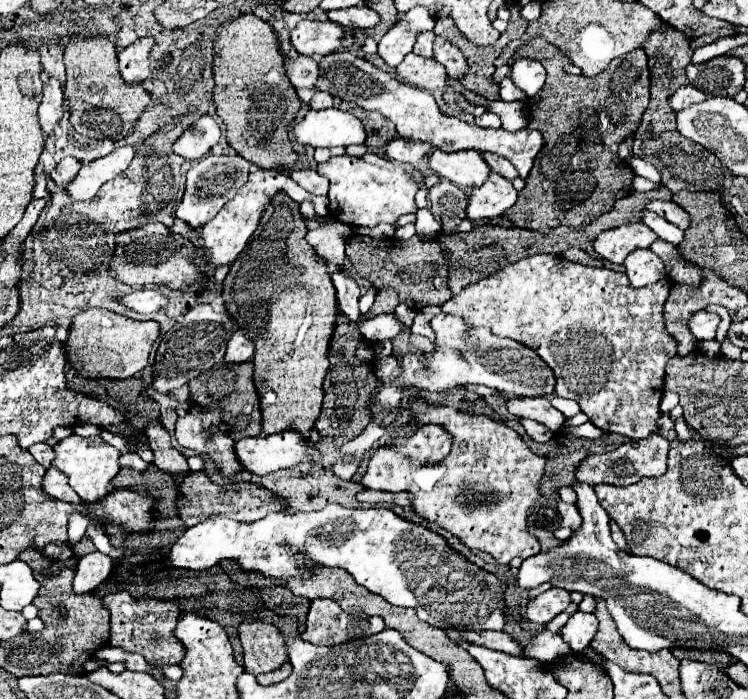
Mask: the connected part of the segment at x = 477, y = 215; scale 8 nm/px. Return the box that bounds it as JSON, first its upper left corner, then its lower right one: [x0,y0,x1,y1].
[466,171,518,221]

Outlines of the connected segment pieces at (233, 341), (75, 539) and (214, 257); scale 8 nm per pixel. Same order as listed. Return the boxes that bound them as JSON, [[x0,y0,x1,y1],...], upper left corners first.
[[224,329,254,363],[68,512,89,546],[200,171,286,265]]

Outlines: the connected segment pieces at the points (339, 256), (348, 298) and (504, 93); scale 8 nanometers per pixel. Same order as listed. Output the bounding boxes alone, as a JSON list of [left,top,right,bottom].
[[308,221,350,267],[332,269,362,319],[500,77,528,101]]

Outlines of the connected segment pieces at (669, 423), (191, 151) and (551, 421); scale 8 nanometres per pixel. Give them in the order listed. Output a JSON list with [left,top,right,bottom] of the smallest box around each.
[[658,415,676,441],[174,117,220,159],[506,397,564,431]]

